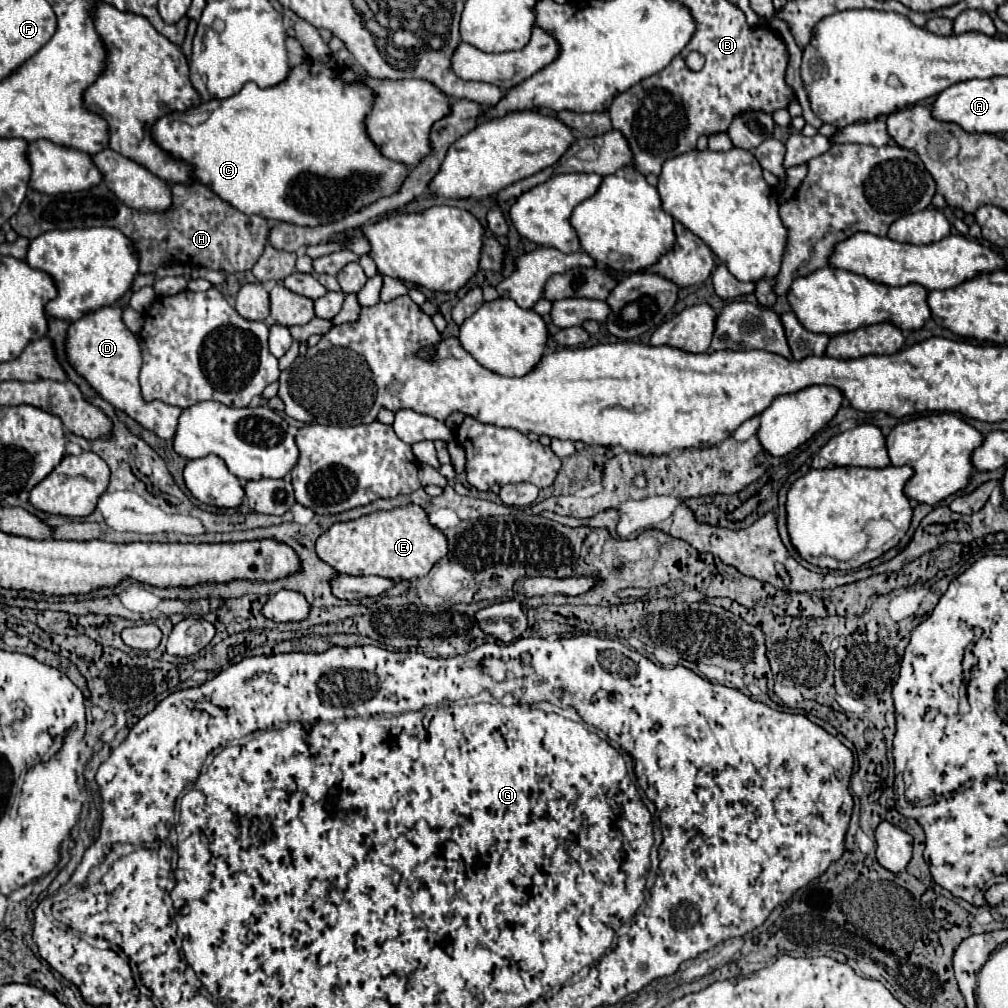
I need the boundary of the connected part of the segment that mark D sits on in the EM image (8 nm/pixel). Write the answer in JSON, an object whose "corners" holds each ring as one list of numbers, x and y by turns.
{"corners":[[107,306,99,312,87,314,69,326,67,338,67,358,75,366,77,374,81,374,109,404,127,412,141,426,153,430,157,436,171,440,175,436,175,426,179,424,179,414,183,412,177,406,169,406,163,402,147,404,139,392,139,370,141,370,141,348,137,336,129,332,129,328,121,320,121,308]]}

